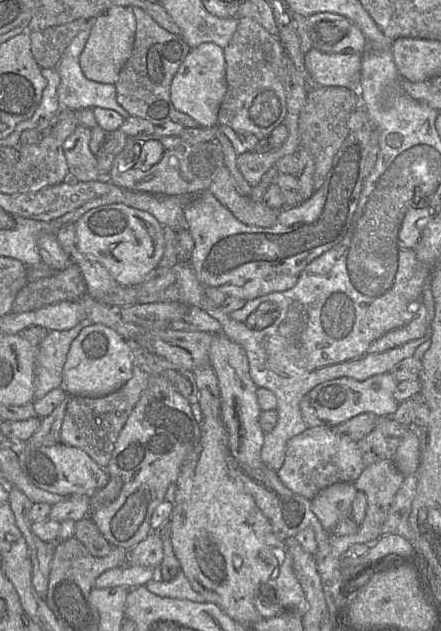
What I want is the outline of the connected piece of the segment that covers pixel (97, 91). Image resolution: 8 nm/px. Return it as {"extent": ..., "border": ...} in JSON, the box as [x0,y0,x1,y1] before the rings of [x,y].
{"extent":[56,19,130,120],"border":[[[88,19],[86,21],[85,26],[64,51],[62,58],[56,68],[60,75],[60,84],[57,89],[58,101],[63,109],[79,110],[94,109],[96,107],[111,109],[119,113],[125,120],[130,116],[130,114],[117,102],[115,85],[98,83],[87,79],[80,67],[79,57],[88,40],[92,24],[93,19]]]}

